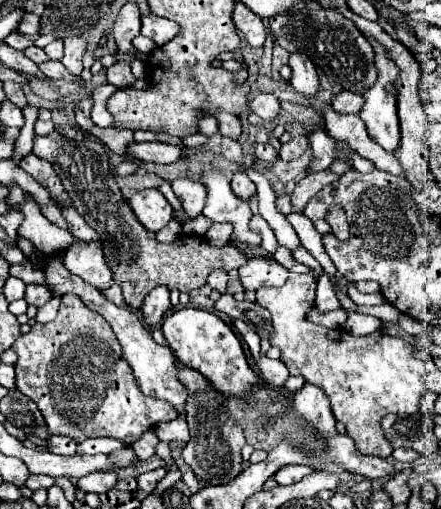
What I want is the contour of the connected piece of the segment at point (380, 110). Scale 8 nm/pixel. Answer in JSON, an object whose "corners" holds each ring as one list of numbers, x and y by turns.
{"corners":[[367,38,369,44,373,44,373,52,375,52,375,68,377,68,377,80,371,88,367,88,367,92,363,94,363,108,361,108,361,118,367,126,369,136,383,146,387,152,395,152,397,144,399,144,399,120,397,120,397,80,399,80,399,68,397,64,389,58,387,48,383,48,383,44,379,44,377,40]]}

